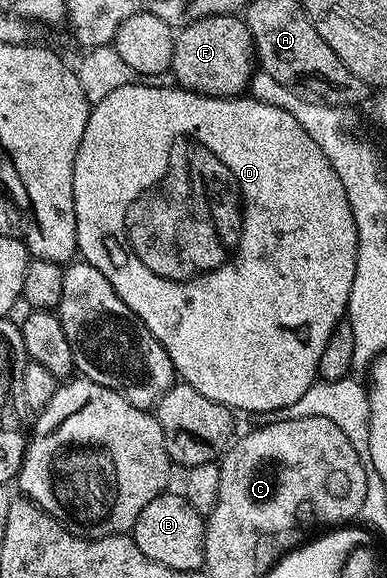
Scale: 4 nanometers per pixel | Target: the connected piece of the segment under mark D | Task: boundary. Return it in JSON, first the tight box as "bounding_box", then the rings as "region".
{"bounding_box":[73,84,358,412],"region":[[[132,84],[117,88],[116,91],[109,92],[104,99],[91,106],[91,115],[85,124],[85,136],[81,136],[81,144],[77,148],[77,156],[73,164],[73,204],[75,205],[75,215],[77,216],[77,251],[78,257],[87,262],[105,280],[109,280],[111,287],[121,296],[121,300],[143,323],[143,327],[158,340],[165,348],[169,360],[175,366],[175,373],[182,381],[187,382],[201,396],[209,396],[209,400],[217,400],[221,404],[231,407],[235,412],[269,412],[277,408],[285,408],[293,404],[293,400],[304,394],[305,388],[309,388],[317,381],[317,371],[321,352],[325,349],[325,340],[333,332],[333,328],[338,322],[344,321],[347,313],[347,301],[349,292],[353,288],[353,276],[357,272],[358,258],[358,228],[355,226],[353,212],[351,211],[349,200],[346,198],[345,188],[342,187],[341,180],[333,176],[330,162],[325,158],[325,153],[309,138],[301,124],[281,108],[275,108],[270,104],[258,102],[250,96],[236,96],[233,98],[209,98],[206,94],[197,94],[193,90],[171,87],[151,87],[142,84]]]}

